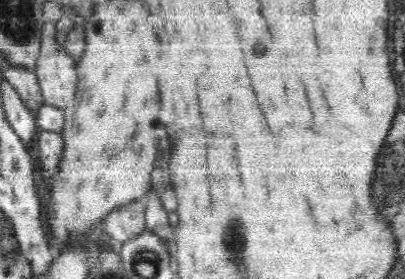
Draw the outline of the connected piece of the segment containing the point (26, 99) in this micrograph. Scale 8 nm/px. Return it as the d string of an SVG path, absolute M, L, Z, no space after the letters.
M10 65L2 75L19 92L20 98L32 116L39 112L39 108L44 105L44 97L35 73Z

